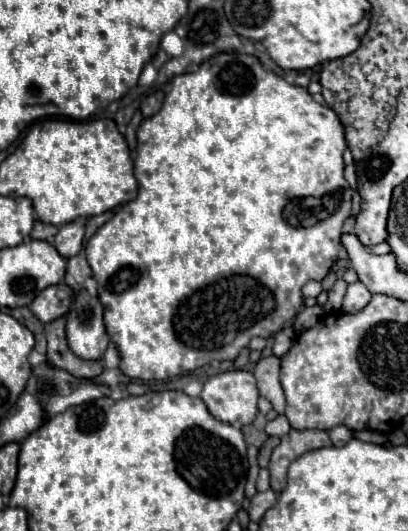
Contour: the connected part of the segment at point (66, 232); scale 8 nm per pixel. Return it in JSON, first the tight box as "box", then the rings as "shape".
{"box":[53,220,85,258],"shape":[[[75,220],[75,222],[63,224],[63,226],[59,228],[53,246],[57,248],[57,252],[59,252],[63,258],[71,258],[71,256],[77,256],[77,252],[81,250],[83,236],[85,236],[85,226],[83,226],[83,222]]]}

